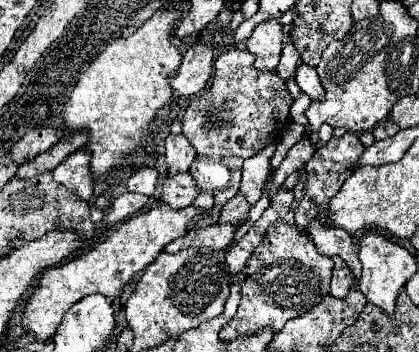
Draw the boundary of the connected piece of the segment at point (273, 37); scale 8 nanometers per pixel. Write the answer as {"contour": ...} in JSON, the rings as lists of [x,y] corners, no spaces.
{"contour":[[[265,20],[253,28],[247,40],[247,50],[255,54],[257,70],[275,70],[281,60],[285,32],[279,20]]]}

